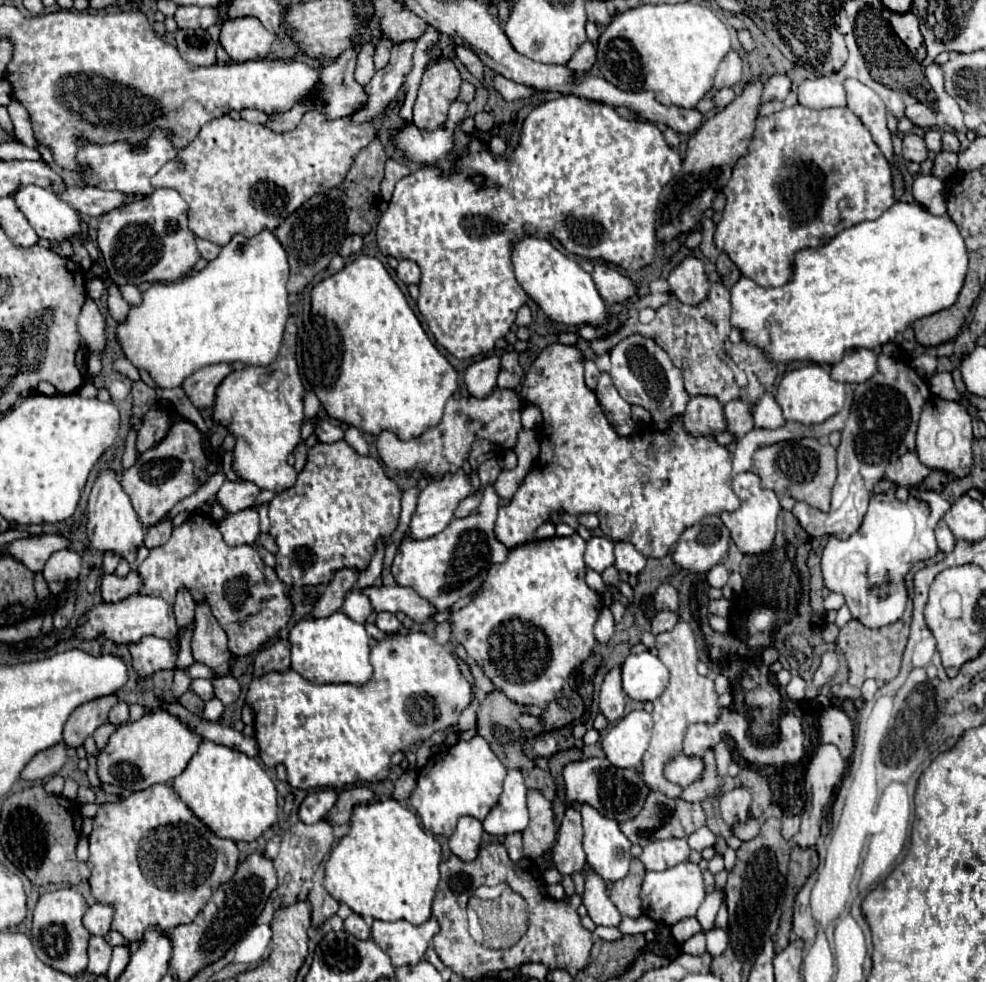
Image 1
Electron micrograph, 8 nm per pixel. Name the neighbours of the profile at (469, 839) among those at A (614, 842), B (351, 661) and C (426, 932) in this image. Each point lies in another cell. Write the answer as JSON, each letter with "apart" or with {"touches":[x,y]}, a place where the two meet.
{"A":"apart","B":"apart","C":"apart"}

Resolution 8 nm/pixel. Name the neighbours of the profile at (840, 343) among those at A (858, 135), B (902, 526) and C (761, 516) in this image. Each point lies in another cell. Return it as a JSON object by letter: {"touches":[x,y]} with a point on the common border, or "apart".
{"A":{"touches":[815,248]},"B":"apart","C":"apart"}

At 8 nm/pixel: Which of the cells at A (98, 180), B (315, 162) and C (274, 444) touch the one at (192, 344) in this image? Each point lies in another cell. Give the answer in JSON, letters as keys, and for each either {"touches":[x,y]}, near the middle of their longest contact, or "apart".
{"A":"apart","B":{"touches":[246,236]},"C":{"touches":[276,353]}}

